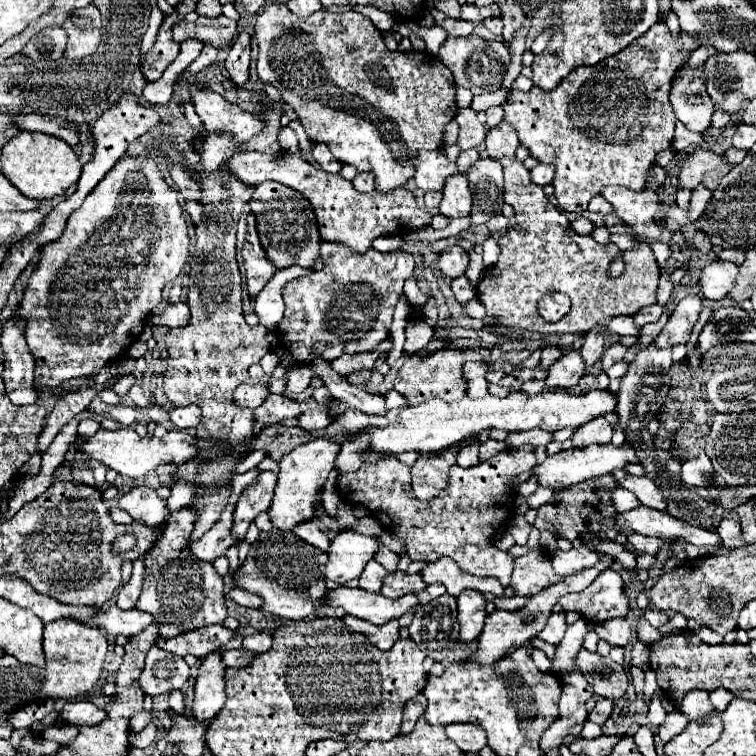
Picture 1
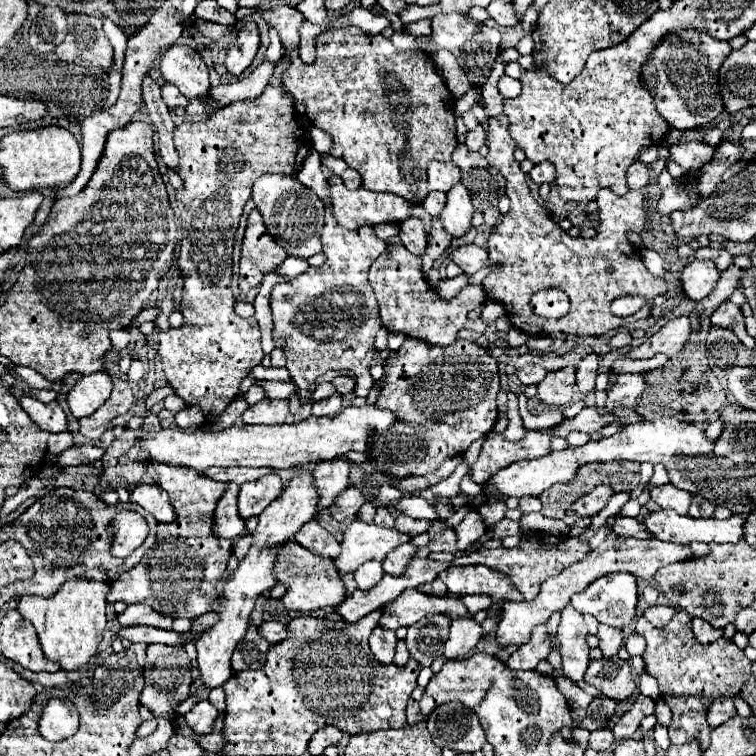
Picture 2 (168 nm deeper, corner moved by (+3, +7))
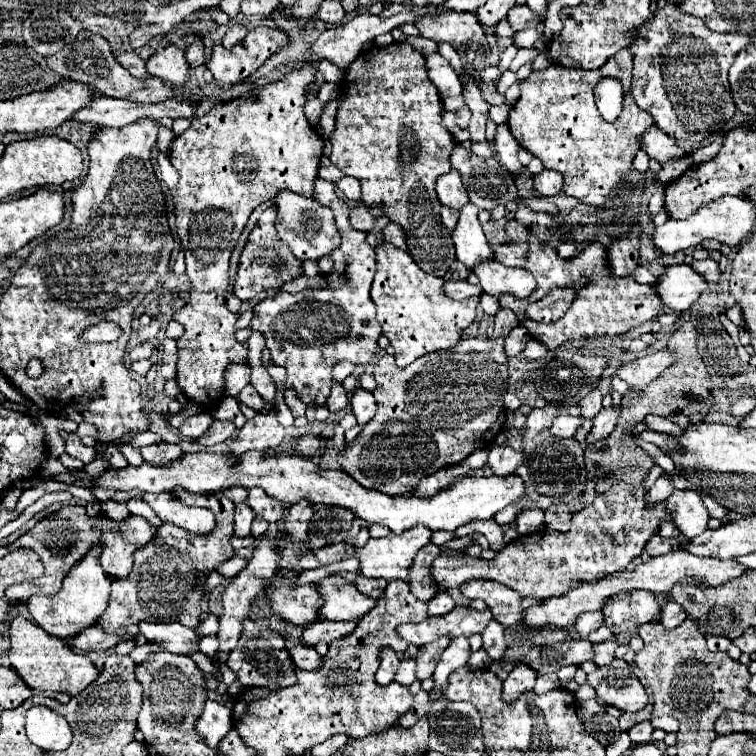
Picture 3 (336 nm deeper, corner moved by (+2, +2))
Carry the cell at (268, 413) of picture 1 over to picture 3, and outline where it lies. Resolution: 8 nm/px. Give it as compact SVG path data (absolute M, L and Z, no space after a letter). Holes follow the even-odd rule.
M277 409L269 413L257 413L239 429L239 439L233 443L233 453L241 455L251 449L267 449L281 443L285 437L285 427L277 421Z

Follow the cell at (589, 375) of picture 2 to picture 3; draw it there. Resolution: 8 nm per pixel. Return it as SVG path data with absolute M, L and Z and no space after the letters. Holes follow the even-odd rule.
M595 385L593 389L591 389L591 393L587 395L587 397L583 397L581 399L581 415L583 417L587 417L587 419L593 419L599 411L601 411L601 389L599 389L599 385Z

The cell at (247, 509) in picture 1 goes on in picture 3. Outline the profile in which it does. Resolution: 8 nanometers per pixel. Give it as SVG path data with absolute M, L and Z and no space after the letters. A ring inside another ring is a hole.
M251 489L247 495L247 505L255 511L257 517L263 517L265 521L279 521L283 513L283 503L267 495L263 489Z

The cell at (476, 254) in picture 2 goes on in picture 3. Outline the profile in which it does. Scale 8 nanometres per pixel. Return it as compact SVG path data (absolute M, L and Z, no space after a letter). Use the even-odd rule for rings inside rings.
M493 259L475 265L473 273L479 277L481 289L495 297L499 297L501 293L511 293L511 295L523 299L523 297L531 295L531 291L535 289L535 279L529 271L505 267Z

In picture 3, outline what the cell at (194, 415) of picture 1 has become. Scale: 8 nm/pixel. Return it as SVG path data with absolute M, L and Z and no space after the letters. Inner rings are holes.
M203 411L203 413L195 413L191 417L185 419L185 423L179 427L179 433L183 437L191 437L191 439L197 439L203 435L203 431L209 429L209 425L213 423L213 415Z

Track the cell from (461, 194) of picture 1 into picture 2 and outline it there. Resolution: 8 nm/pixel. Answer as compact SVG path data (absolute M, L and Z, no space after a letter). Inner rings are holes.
M456 184L448 192L448 202L442 214L438 216L438 220L442 222L444 230L450 236L462 238L472 228L472 216L474 216L474 208L470 202L470 194L464 188L464 184Z

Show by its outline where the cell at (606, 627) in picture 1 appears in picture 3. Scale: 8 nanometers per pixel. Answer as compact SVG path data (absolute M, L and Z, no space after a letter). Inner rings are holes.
M615 635L609 637L609 639L605 639L603 643L597 643L595 645L595 659L593 659L593 663L595 665L607 665L607 663L611 663L613 661L613 653L615 653L617 647L619 647L619 643L617 643Z

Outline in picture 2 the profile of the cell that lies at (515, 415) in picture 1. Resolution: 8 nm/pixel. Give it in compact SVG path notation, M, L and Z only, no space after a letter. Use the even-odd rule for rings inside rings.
M348 406L340 414L328 418L310 416L298 424L280 424L280 426L242 426L228 430L180 430L168 428L152 434L142 440L140 446L146 450L148 460L164 462L170 466L188 466L196 472L206 470L208 466L268 466L276 470L290 470L298 464L318 462L318 460L334 460L342 458L346 452L366 452L370 446L372 432L384 432L396 422L396 416L390 410L380 410L376 406Z

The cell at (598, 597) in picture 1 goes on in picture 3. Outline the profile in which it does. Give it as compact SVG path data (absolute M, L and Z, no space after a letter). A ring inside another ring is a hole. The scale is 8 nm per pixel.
M631 591L607 597L601 613L613 635L621 635L635 633L643 623L657 621L661 609L651 591Z

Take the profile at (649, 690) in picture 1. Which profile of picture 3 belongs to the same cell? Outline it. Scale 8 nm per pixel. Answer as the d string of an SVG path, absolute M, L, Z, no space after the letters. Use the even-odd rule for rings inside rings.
M643 721L643 723L633 725L627 733L633 743L647 743L647 741L651 741L651 731L653 731L653 725L649 721Z

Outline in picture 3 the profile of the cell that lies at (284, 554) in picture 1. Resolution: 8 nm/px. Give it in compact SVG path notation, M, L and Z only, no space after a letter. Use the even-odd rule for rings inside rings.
M337 573L321 579L317 589L323 597L323 605L319 607L319 617L323 619L361 619L371 607L375 607L375 599L359 593L353 583Z

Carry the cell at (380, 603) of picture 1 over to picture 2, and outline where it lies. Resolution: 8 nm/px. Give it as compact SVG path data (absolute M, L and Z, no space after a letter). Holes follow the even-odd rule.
M406 590L406 594L400 594L394 602L388 602L384 606L384 614L380 618L380 626L388 630L398 630L402 626L418 624L424 618L430 618L434 614L446 614L452 618L462 618L468 614L466 606L456 596L428 596L418 590Z

